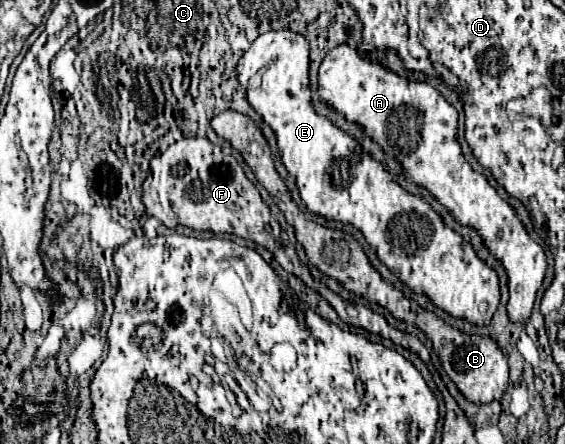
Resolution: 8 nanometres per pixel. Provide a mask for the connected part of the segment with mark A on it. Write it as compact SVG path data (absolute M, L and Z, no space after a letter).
M347 43L337 45L323 59L319 67L319 97L347 121L363 125L365 133L371 135L385 153L401 161L407 177L429 189L435 199L451 211L455 221L471 225L481 233L485 245L503 263L509 275L511 297L507 313L511 321L525 321L531 315L537 289L545 279L547 257L543 247L527 235L517 211L501 199L485 175L475 171L465 159L457 141L459 111L433 85L397 75Z

